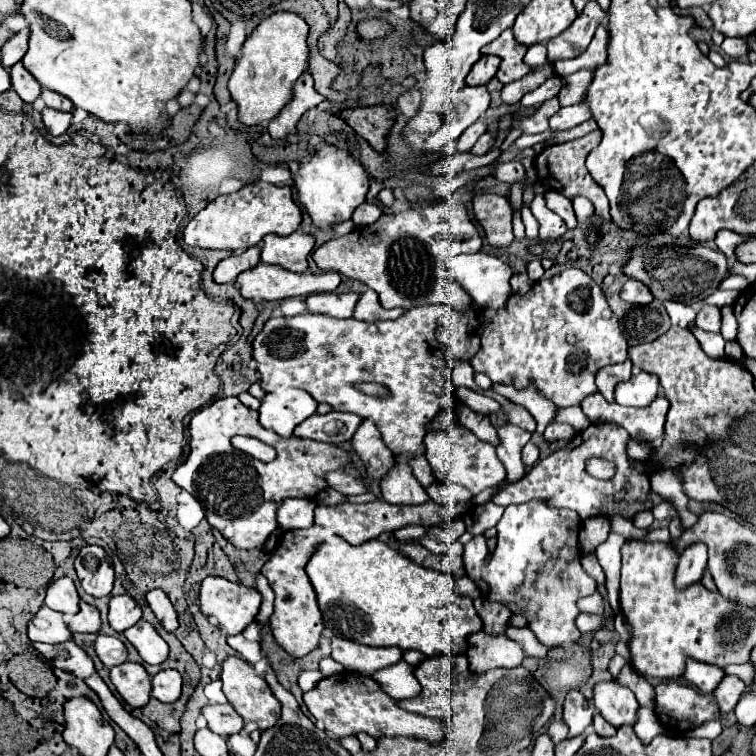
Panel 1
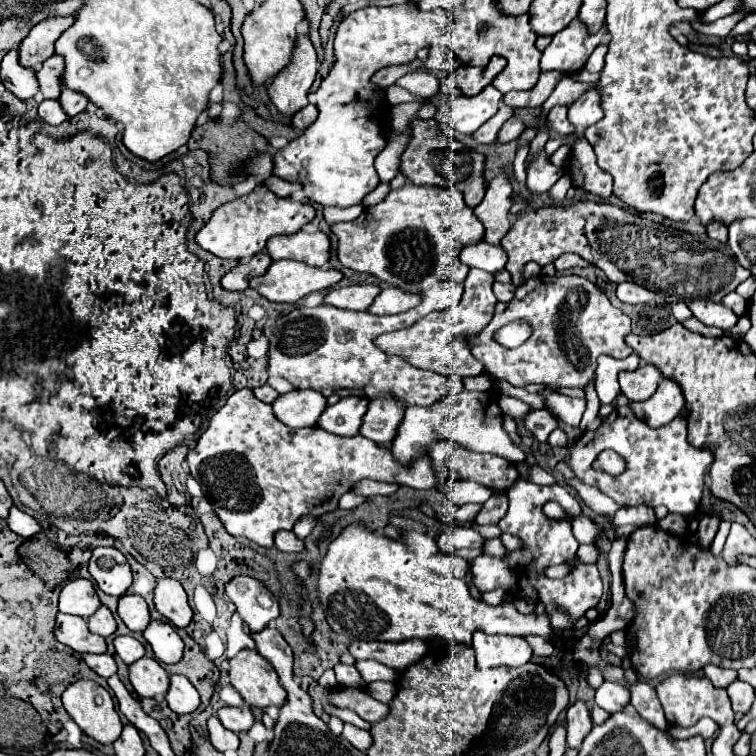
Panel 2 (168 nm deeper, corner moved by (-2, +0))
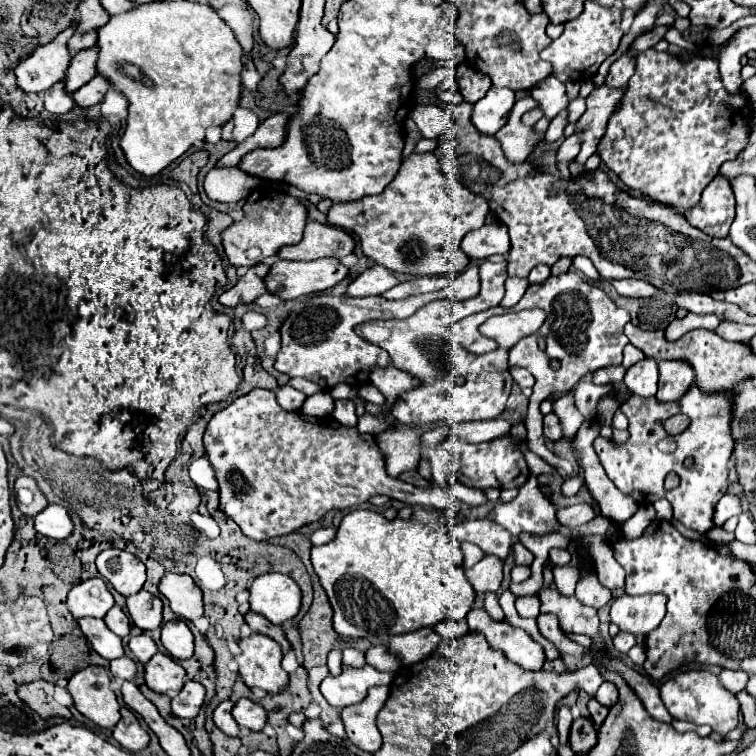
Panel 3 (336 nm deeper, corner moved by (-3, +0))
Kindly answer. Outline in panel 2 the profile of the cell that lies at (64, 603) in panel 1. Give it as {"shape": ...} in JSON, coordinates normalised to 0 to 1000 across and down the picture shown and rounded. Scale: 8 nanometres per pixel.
{"shape":[[[99,765],[91,772],[83,775],[81,786],[78,786],[78,810],[86,812],[99,812],[107,817],[120,815],[120,810],[126,810],[134,802],[123,770],[112,767],[112,765]]]}

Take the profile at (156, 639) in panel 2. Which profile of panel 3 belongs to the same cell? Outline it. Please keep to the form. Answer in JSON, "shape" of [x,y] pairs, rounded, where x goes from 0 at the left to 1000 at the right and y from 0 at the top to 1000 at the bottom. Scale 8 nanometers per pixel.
{"shape":[[[233,817],[214,828],[214,852],[225,862],[228,870],[243,873],[251,870],[257,862],[257,841],[249,831],[246,820]]]}

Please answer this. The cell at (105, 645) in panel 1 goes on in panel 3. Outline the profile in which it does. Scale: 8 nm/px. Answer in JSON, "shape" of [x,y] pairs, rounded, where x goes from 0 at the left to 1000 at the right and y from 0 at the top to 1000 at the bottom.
{"shape":[[[193,839],[180,841],[180,844],[172,844],[169,854],[172,854],[172,860],[180,865],[183,876],[196,876],[196,873],[209,862],[204,847],[201,847],[198,841],[193,841]]]}

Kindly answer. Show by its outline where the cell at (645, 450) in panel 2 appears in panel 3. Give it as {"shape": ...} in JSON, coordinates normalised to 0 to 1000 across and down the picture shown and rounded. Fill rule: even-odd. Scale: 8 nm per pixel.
{"shape":[[[921,508],[894,532],[873,532],[865,524],[849,526],[836,524],[820,537],[820,542],[833,556],[833,579],[828,587],[807,585],[796,577],[786,582],[791,608],[802,622],[804,632],[815,646],[836,656],[844,667],[865,667],[873,659],[881,659],[892,672],[892,685],[897,685],[907,698],[926,706],[937,706],[947,693],[942,693],[942,672],[947,672],[952,656],[963,646],[963,611],[971,598],[971,582],[966,571],[968,558],[968,532],[963,524],[937,524],[926,519]],[[892,548],[907,548],[913,563],[897,577],[886,577],[878,569],[878,556]],[[907,606],[915,606],[915,614],[905,614]],[[884,624],[894,624],[899,632],[897,646],[881,648],[878,632]]]}

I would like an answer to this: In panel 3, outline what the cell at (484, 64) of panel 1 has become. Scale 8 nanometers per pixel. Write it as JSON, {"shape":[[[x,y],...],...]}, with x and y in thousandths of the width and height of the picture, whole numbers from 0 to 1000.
{"shape":[[[611,82],[606,87],[606,106],[608,106],[608,119],[611,119],[611,127],[616,135],[632,135],[635,130],[643,127],[643,122],[648,119],[651,108],[648,103],[635,95],[630,87],[619,85],[619,82]]]}

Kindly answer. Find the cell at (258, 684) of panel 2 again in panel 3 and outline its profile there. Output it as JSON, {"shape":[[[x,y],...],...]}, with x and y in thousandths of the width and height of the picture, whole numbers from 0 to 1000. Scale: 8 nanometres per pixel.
{"shape":[[[331,839],[328,844],[315,849],[317,854],[317,865],[312,868],[315,876],[315,892],[320,894],[320,899],[331,907],[331,910],[347,910],[352,915],[368,915],[373,907],[381,907],[381,892],[373,884],[373,857],[365,854],[365,849],[360,849],[360,844],[354,841],[344,841],[344,839]]]}

